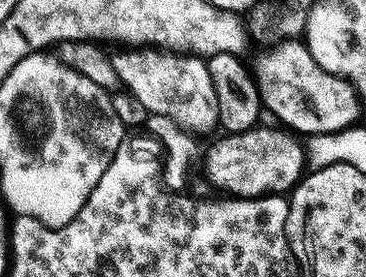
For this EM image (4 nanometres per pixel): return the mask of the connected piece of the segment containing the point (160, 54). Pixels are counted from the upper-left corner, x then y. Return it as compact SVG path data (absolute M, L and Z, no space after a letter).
M130 47L126 53L109 58L113 76L122 80L121 88L146 108L147 114L167 117L192 135L215 128L218 108L206 61L181 51L163 51L158 47Z

